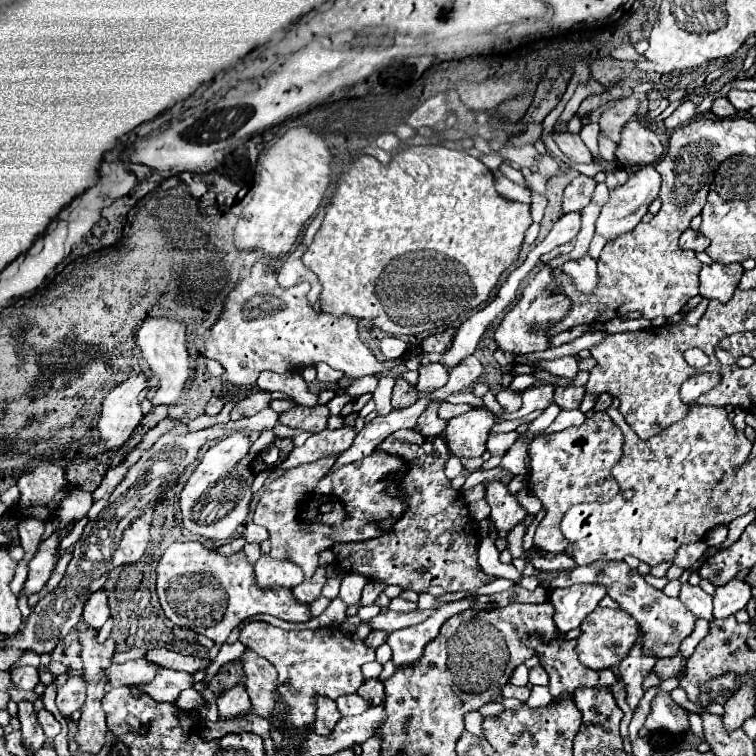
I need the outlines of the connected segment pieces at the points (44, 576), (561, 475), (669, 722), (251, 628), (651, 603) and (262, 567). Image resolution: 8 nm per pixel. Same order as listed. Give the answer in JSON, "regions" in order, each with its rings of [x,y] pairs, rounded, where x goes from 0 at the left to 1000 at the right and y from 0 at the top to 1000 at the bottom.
{"regions":[[[[70,705],[65,713],[54,716],[46,737],[38,745],[38,761],[36,761],[36,769],[33,769],[33,774],[30,774],[25,787],[38,790],[44,784],[52,784],[60,776],[60,771],[65,766],[65,758],[67,758],[67,753],[73,750],[75,739],[78,739],[75,737],[78,713],[81,713],[81,708]]],[[[784,546],[766,565],[753,565],[739,573],[710,575],[700,589],[700,647],[713,657],[721,673],[718,689],[710,694],[705,721],[716,729],[739,734],[747,731],[753,716],[747,716],[739,692],[755,668],[790,663],[803,665],[819,652],[816,636],[811,636],[808,618],[819,610],[824,591],[824,573],[808,557],[803,546]]],[[[872,917],[861,927],[861,943],[856,946],[853,963],[860,968],[880,966],[885,970],[906,970],[911,967],[909,940],[898,935],[885,917]]],[[[332,821],[319,832],[319,851],[351,869],[369,890],[366,911],[374,922],[374,935],[366,946],[385,962],[411,962],[417,954],[417,919],[446,925],[456,917],[470,917],[478,903],[478,880],[496,874],[496,861],[480,848],[464,848],[446,829],[427,829],[419,835],[377,835],[353,821]]],[[[787,742],[782,747],[761,750],[739,755],[729,769],[726,776],[755,776],[763,771],[784,771],[798,774],[803,779],[803,787],[808,787],[824,808],[829,808],[848,829],[848,856],[853,864],[869,872],[888,872],[898,864],[898,853],[906,843],[911,843],[919,832],[919,816],[911,811],[911,806],[896,792],[882,790],[877,782],[861,776],[843,755],[832,753],[827,742]]],[[[348,734],[337,747],[337,763],[345,779],[364,779],[364,776],[388,779],[401,769],[401,755],[385,742],[366,742],[358,739],[356,734]]]]}

